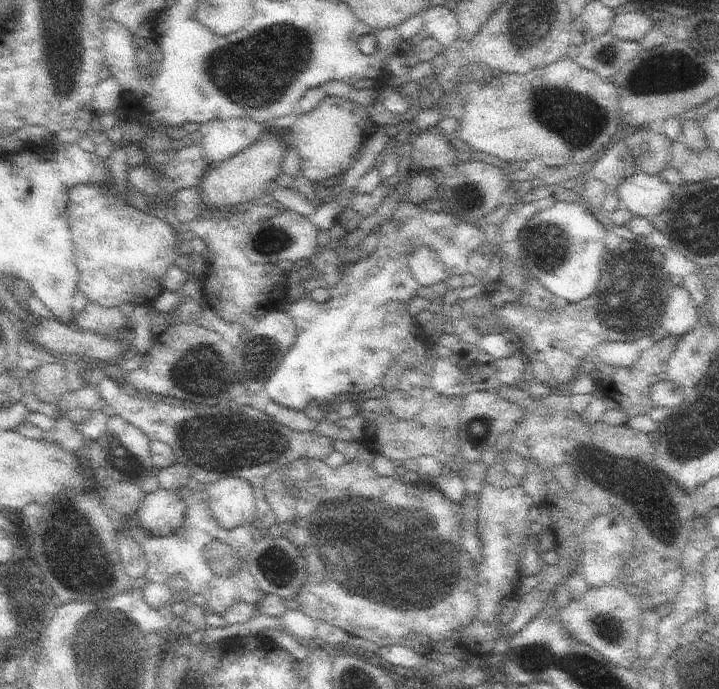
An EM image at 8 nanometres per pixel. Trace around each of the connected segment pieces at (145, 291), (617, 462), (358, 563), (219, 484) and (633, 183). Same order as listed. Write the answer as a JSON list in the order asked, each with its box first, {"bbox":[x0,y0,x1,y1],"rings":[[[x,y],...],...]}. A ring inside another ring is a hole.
[{"bbox":[67,176,183,308],"rings":[[[113,176],[105,184],[79,184],[69,192],[67,220],[73,240],[75,270],[79,274],[77,292],[81,292],[87,302],[95,302],[103,308],[117,308],[121,304],[151,306],[151,302],[165,292],[163,286],[167,270],[173,266],[175,258],[183,254],[179,250],[179,236],[165,220],[159,220],[153,214],[145,214],[135,206],[121,202],[117,194],[119,192]]]},{"bbox":[497,384,695,638],"rings":[[[501,384],[497,394],[499,398],[517,404],[523,410],[523,420],[511,434],[509,450],[519,454],[521,458],[533,458],[539,464],[545,482],[543,508],[551,518],[549,528],[553,530],[557,540],[557,564],[545,566],[543,572],[537,576],[539,584],[531,592],[521,594],[519,600],[511,606],[507,630],[505,634],[501,634],[501,638],[511,638],[513,634],[517,634],[527,622],[531,622],[533,616],[541,612],[547,600],[555,596],[555,590],[557,586],[561,586],[563,578],[581,564],[583,532],[587,530],[587,526],[593,524],[595,518],[609,512],[619,512],[621,516],[625,514],[625,518],[633,524],[633,532],[637,532],[633,556],[623,572],[625,584],[633,584],[647,592],[655,610],[661,604],[673,604],[683,584],[685,572],[681,566],[681,558],[691,532],[691,514],[695,512],[695,500],[657,468],[653,446],[655,438],[651,434],[635,432],[627,424],[589,424],[571,410],[571,396],[559,394],[555,390],[545,398],[535,398],[527,390],[521,390],[521,386],[511,388]],[[585,448],[591,450],[591,454],[585,454]],[[561,462],[573,468],[573,474],[577,478],[577,486],[573,492],[565,492],[551,474],[551,470]]]},{"bbox":[263,442,477,656],"rings":[[[363,442],[357,456],[335,470],[325,462],[299,458],[273,470],[265,478],[263,494],[277,518],[281,538],[291,542],[305,562],[307,578],[295,596],[297,610],[313,622],[325,620],[353,638],[373,642],[377,648],[403,646],[425,656],[427,650],[435,650],[437,642],[447,640],[477,618],[475,564],[461,546],[463,516],[459,506],[429,482],[403,484],[397,476],[383,478],[375,474],[373,460],[375,456]]]},{"bbox":[207,478,257,530],"rings":[[[219,478],[207,488],[209,512],[223,530],[253,524],[257,520],[251,486],[241,478]]]},{"bbox":[615,172,675,220],"rings":[[[635,172],[615,188],[623,208],[633,216],[647,220],[653,214],[657,216],[663,210],[669,210],[675,198],[671,190],[673,186],[667,184],[661,176],[647,176],[641,172]]]}]

